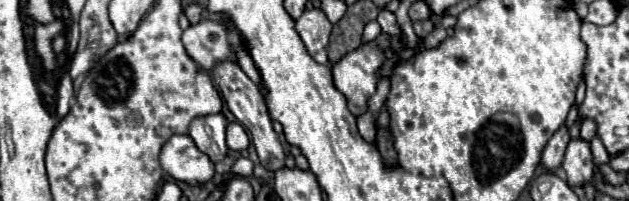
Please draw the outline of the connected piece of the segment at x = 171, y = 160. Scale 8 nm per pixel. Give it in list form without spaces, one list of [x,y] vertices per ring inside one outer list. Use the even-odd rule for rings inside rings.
[[[172,134],[160,150],[160,164],[172,178],[204,184],[214,176],[214,164],[202,154],[188,134]]]

